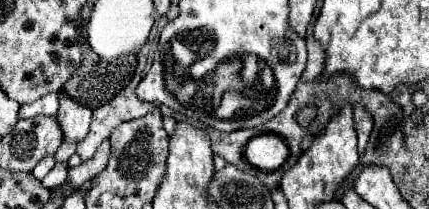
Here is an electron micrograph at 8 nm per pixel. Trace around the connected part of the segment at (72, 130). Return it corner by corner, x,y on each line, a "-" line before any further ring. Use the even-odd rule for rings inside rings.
59,93
59,111
57,123
63,131
63,139
69,143
79,143
89,133
91,109
69,99
65,93

